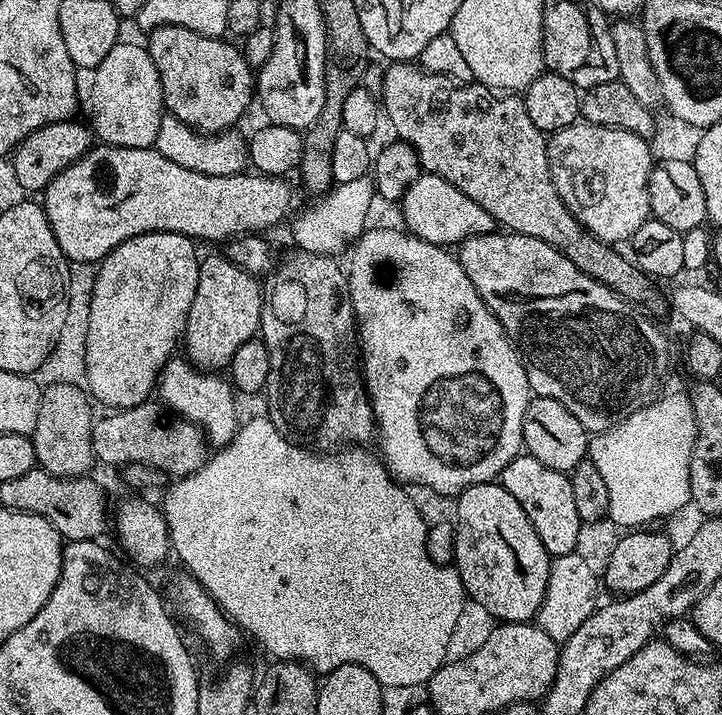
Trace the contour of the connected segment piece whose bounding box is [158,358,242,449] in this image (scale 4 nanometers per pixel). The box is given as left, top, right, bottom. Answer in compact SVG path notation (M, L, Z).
M173 358L160 371L158 396L161 396L159 399L175 415L183 416L191 424L197 424L204 431L204 436L213 449L222 448L229 444L242 423L241 417L236 417L236 399L238 396L231 383L223 375L200 371L187 358L181 358L181 360Z

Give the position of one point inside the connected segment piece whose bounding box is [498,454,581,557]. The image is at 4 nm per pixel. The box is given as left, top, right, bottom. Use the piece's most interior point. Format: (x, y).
(547, 496)

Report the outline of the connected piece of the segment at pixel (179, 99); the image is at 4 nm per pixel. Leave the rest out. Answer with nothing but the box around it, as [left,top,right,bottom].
[146,24,254,133]

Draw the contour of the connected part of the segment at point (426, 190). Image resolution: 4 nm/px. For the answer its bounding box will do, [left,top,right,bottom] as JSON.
[398,172,494,246]

